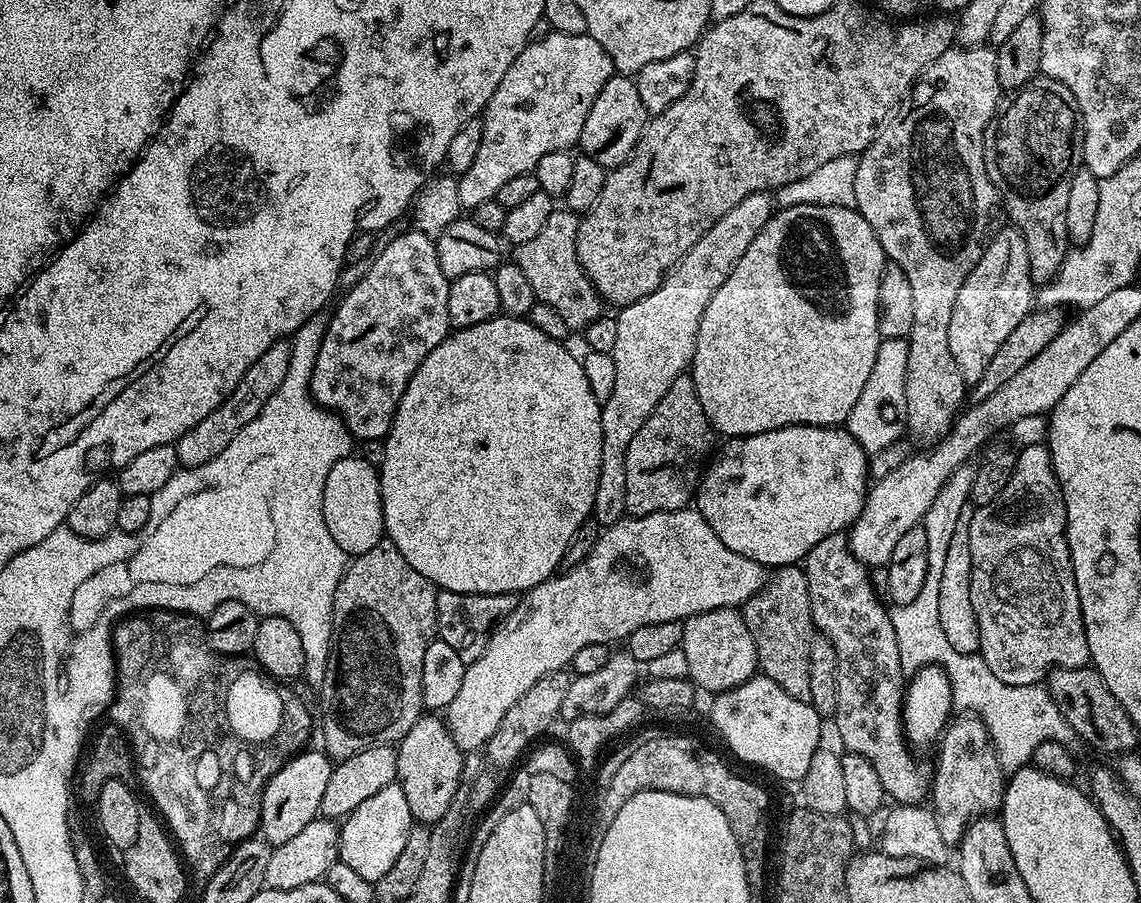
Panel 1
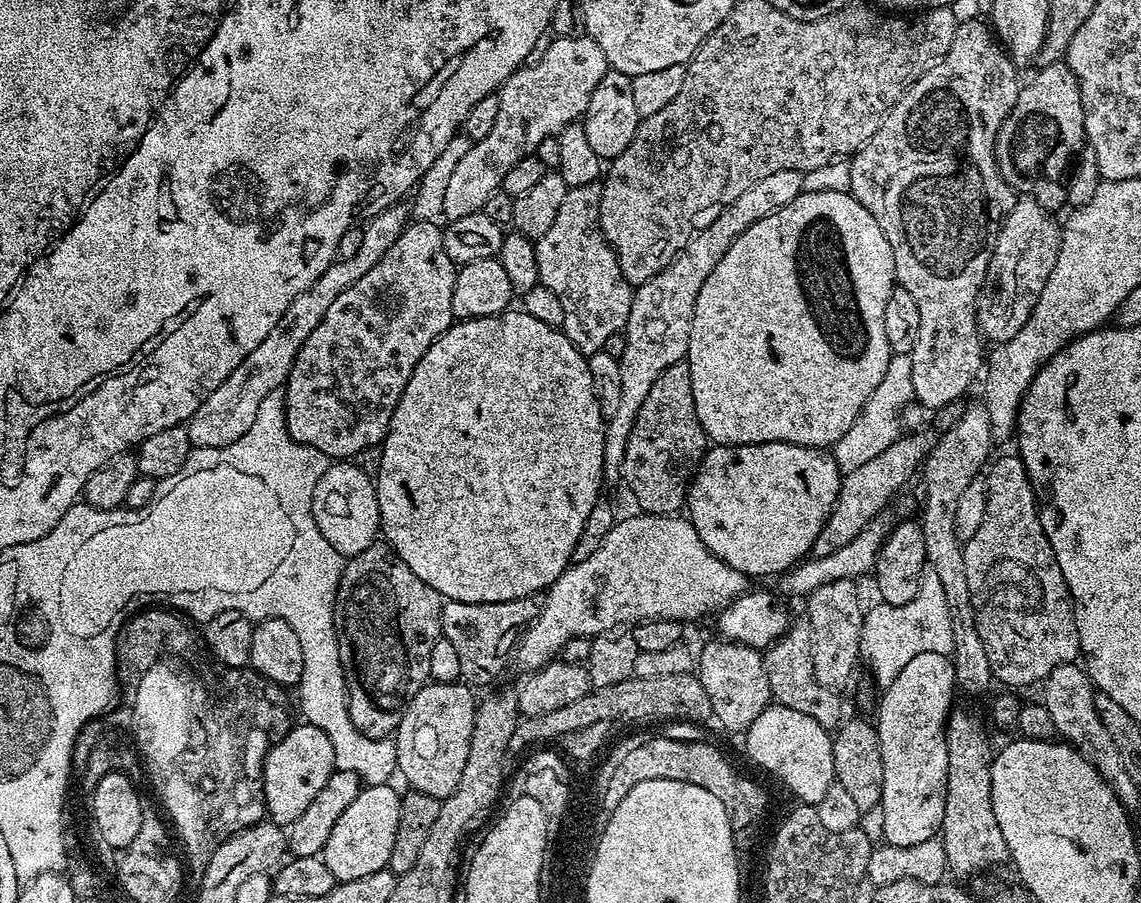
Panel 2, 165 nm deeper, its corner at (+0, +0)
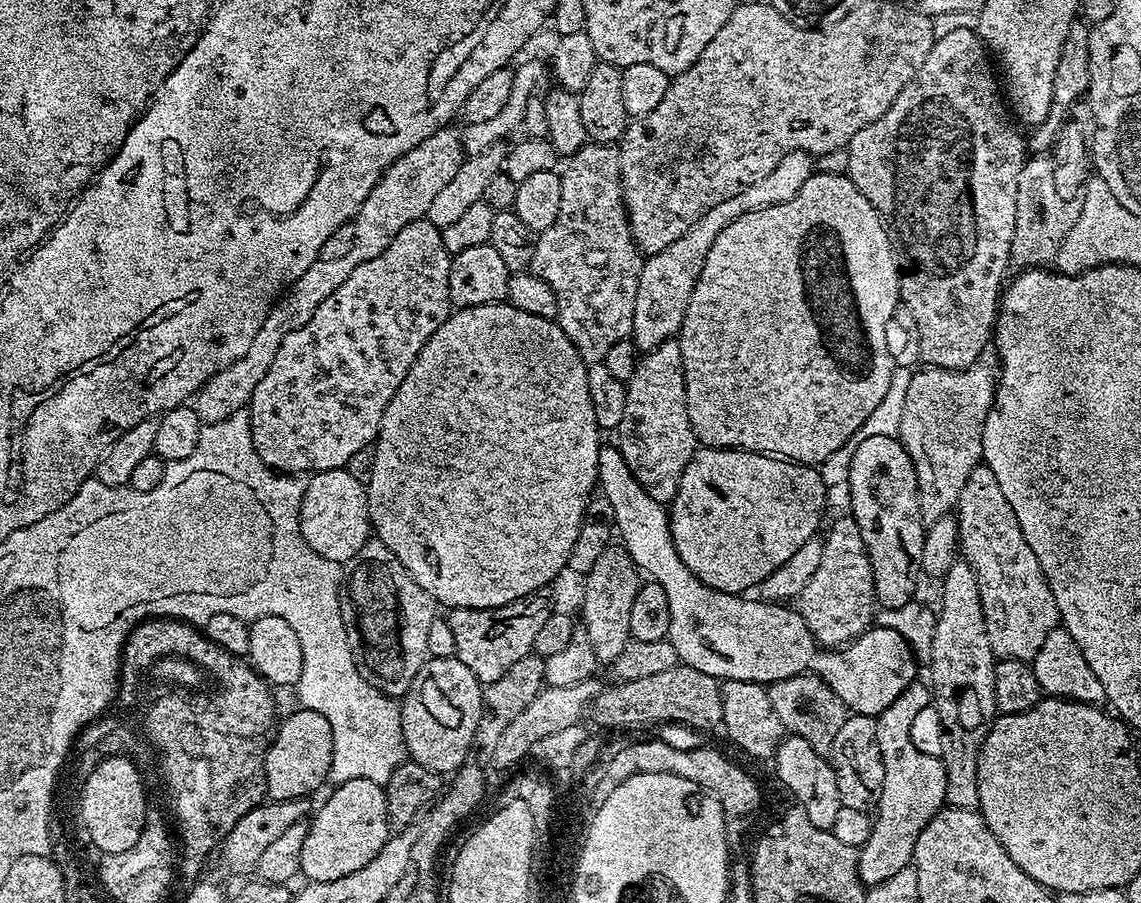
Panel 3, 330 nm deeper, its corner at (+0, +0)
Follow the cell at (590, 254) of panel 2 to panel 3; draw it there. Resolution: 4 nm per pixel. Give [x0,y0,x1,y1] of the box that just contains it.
[530,142,645,364]

